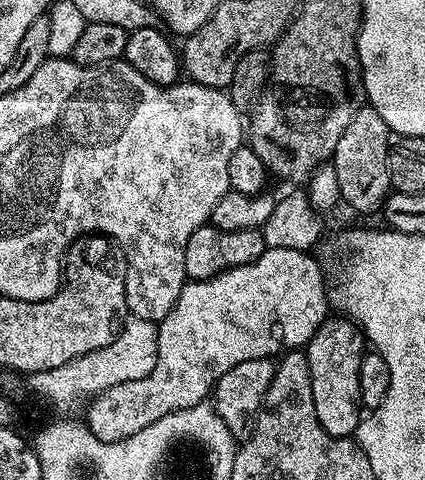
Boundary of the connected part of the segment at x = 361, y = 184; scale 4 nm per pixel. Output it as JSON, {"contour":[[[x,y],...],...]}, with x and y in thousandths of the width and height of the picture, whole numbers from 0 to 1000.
{"contour":[[[852,221],[835,238],[835,246],[826,246],[826,263],[807,271],[798,304],[788,304],[779,348],[791,398],[800,415],[809,423],[814,417],[840,442],[878,442],[885,433],[889,440],[904,427],[906,410],[918,406],[915,283],[920,285],[920,260],[901,254],[901,246],[892,246],[892,238],[875,221]]]}

